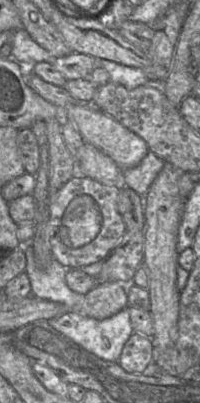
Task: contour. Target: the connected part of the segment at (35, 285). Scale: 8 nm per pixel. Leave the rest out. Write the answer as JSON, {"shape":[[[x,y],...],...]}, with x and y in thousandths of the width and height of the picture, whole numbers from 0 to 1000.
{"shape":[[[125,605],[115,615],[130,640],[125,677],[150,697],[160,734],[340,762],[370,762],[415,747],[420,732],[350,720],[330,705],[325,682],[340,665],[275,643],[260,643],[235,663],[200,665],[150,605]]]}

